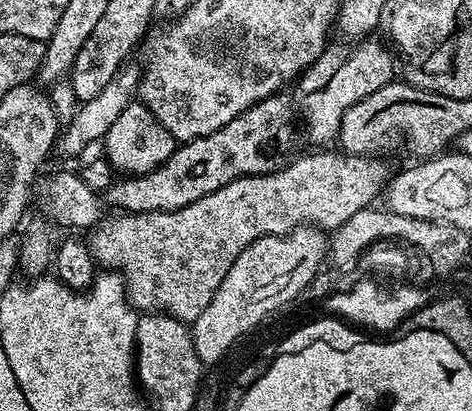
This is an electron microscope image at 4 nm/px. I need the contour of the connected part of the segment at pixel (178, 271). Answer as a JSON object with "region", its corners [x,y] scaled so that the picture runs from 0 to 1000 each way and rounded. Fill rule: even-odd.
{"region":[[[682,360],[676,363],[682,365],[676,375],[648,375],[642,384],[627,387],[629,382],[625,382],[621,392],[600,404],[595,414],[574,423],[544,423],[542,428],[517,428],[515,433],[492,438],[492,448],[475,448],[475,457],[458,457],[458,467],[441,467],[441,477],[424,477],[424,487],[415,487],[415,496],[398,496],[379,511],[305,516],[303,521],[258,516],[248,526],[233,526],[242,530],[227,528],[210,540],[206,550],[197,552],[193,569],[199,572],[186,579],[189,608],[210,650],[256,667],[258,684],[267,689],[267,723],[286,757],[362,764],[367,774],[379,774],[386,783],[407,788],[424,769],[424,759],[432,759],[432,749],[441,749],[441,740],[449,740],[449,720],[458,710],[458,701],[466,701],[475,672],[483,672],[483,652],[492,652],[500,623],[508,623],[508,613],[517,613],[517,603],[525,603],[525,594],[534,594],[570,569],[612,569],[617,560],[627,560],[631,552],[650,545],[669,550],[684,564],[706,564],[716,550],[729,545],[742,526],[763,516],[765,509],[782,504],[792,491],[790,482],[799,472],[803,479],[816,465],[822,450],[822,423],[818,433],[818,404],[809,397],[811,387],[807,382],[735,375],[718,370],[714,363],[708,363],[710,367],[699,363],[708,360]]]}

